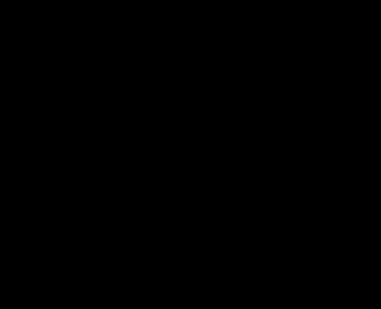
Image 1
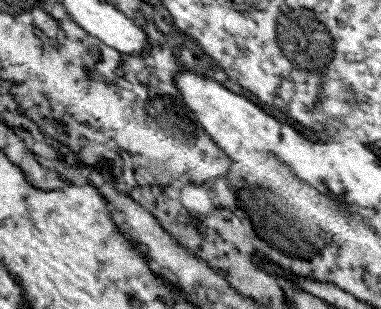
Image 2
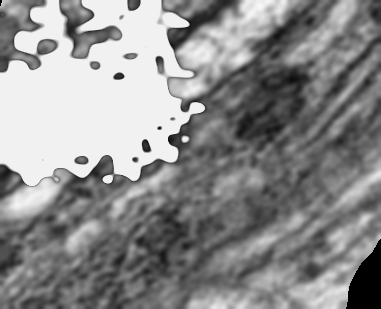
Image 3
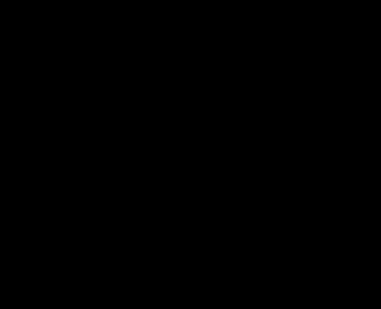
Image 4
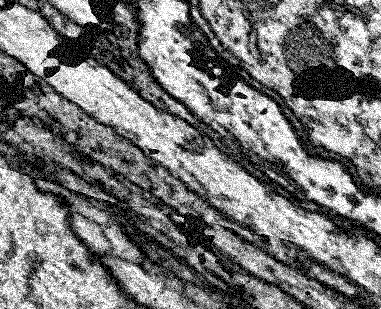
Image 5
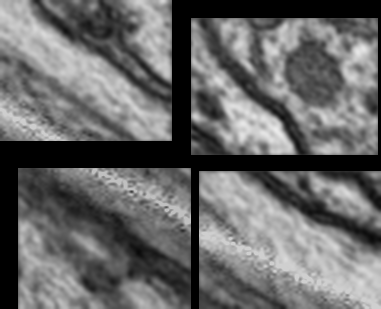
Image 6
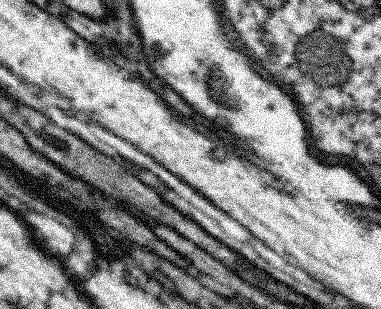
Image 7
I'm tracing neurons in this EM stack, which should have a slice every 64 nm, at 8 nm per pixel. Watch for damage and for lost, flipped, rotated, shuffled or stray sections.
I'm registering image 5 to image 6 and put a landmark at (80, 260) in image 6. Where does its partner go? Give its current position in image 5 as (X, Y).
(72, 246)

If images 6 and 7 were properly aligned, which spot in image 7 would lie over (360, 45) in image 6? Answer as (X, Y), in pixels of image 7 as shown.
(368, 26)

